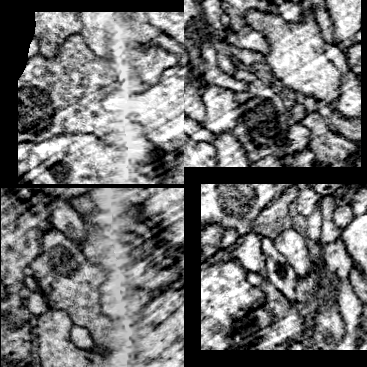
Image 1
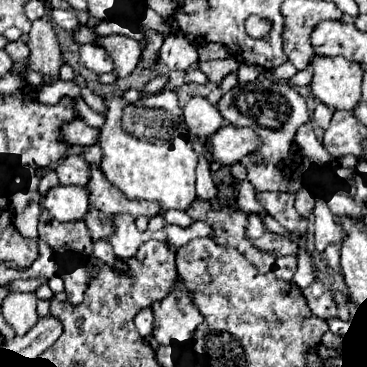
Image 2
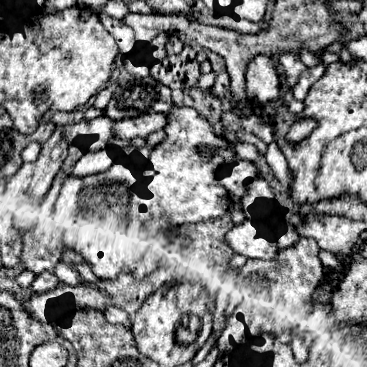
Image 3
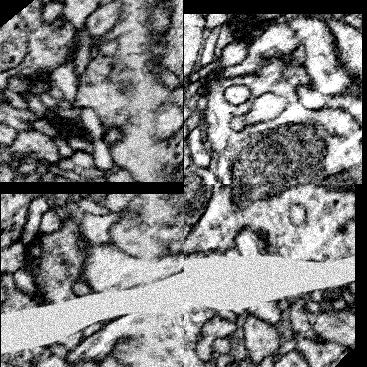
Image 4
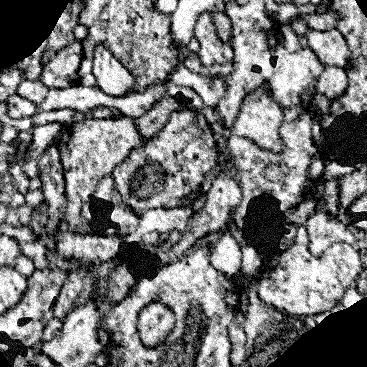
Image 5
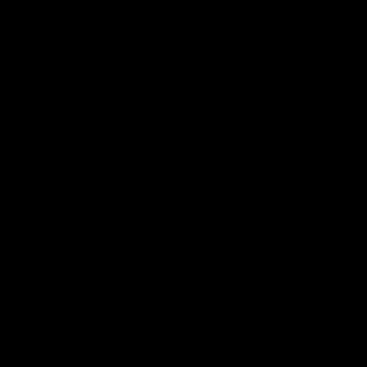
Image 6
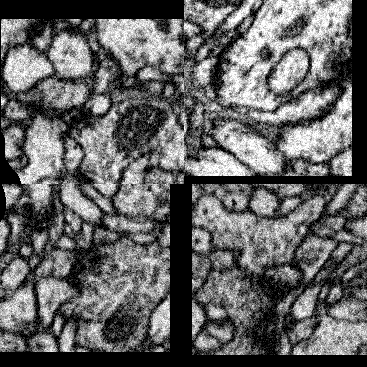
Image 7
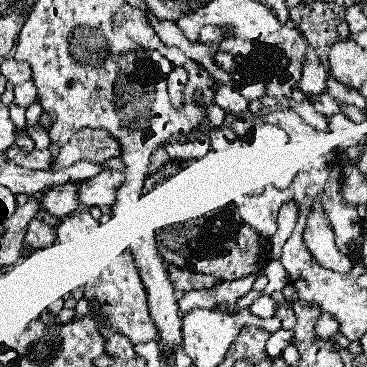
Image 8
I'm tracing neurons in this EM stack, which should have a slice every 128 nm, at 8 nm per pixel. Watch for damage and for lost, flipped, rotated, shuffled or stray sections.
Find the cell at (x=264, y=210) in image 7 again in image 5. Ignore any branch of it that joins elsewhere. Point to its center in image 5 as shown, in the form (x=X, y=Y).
(x=105, y=192)

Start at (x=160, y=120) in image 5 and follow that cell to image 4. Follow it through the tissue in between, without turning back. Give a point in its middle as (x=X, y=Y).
(x=179, y=242)

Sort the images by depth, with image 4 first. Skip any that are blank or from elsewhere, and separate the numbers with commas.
4, 8, 5, 7, 2, 1, 3

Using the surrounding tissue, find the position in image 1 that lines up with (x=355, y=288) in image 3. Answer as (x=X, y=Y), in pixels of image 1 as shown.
(x=67, y=363)

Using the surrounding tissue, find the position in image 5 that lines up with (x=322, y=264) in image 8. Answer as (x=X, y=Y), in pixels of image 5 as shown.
(x=248, y=87)

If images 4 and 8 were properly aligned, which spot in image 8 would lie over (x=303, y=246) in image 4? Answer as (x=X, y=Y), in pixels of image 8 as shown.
(x=56, y=133)

